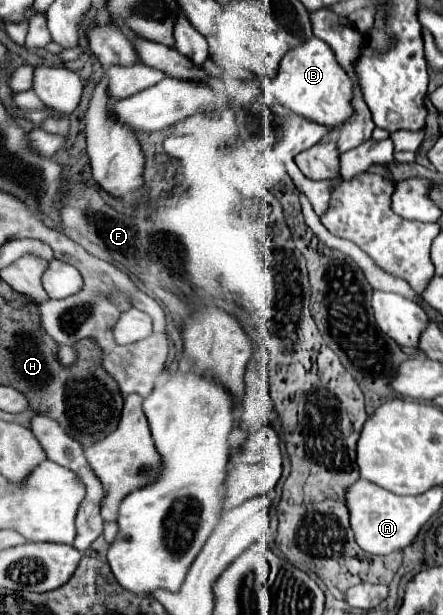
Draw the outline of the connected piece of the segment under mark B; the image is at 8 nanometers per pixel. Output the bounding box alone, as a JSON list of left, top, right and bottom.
[271,37,353,129]

